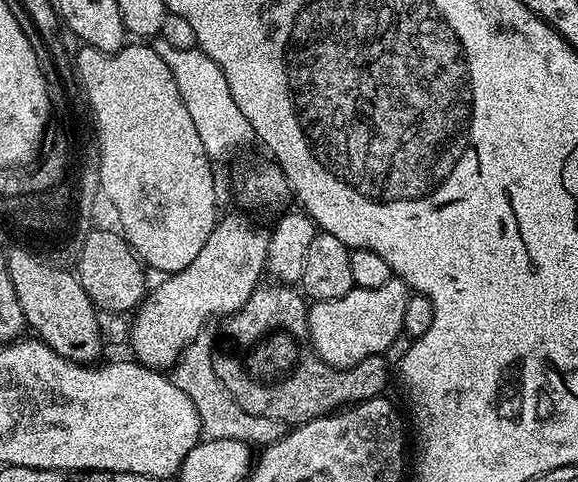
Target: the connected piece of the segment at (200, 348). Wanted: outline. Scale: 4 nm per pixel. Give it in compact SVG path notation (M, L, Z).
M207 336L195 338L181 352L175 366L170 370L172 383L182 388L186 396L190 396L190 404L194 404L198 412L201 435L207 440L242 440L253 448L263 448L271 442L278 441L286 433L285 423L270 416L258 416L246 412L246 408L242 408L238 400L230 396L226 384L218 380L218 372L214 372L212 367L213 349L214 342L211 337L209 339Z

